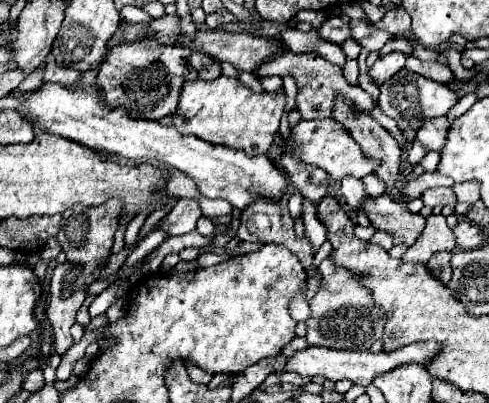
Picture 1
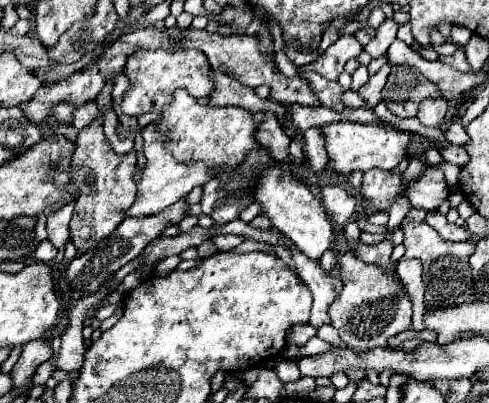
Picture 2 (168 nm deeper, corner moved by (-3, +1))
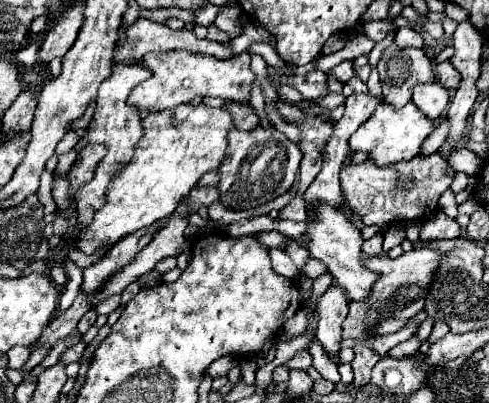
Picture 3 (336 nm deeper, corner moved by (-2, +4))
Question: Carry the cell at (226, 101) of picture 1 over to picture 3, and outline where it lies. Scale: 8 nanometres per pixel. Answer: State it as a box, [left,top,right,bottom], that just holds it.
[76,103,236,255]

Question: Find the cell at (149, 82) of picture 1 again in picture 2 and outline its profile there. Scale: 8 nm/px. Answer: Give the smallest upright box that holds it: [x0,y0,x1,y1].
[121,50,215,116]

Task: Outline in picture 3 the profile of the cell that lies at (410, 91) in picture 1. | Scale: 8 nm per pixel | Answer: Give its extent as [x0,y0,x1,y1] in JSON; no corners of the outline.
[378,43,434,109]

